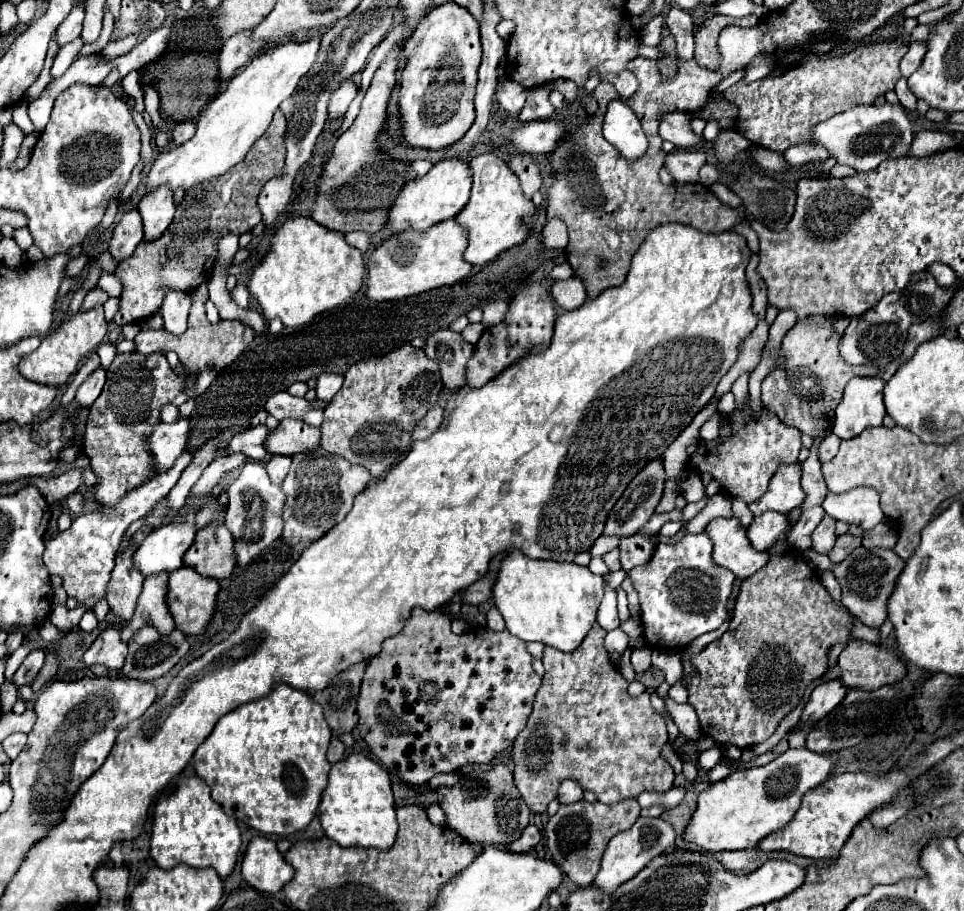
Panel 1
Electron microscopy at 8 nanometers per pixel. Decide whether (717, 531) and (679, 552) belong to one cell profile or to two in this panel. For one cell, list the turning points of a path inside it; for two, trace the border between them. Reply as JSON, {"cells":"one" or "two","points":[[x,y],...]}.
{"cells":"two","points":[[704,532],[708,535],[713,545],[712,559],[714,563],[724,567],[724,569],[729,569],[737,578]]}

